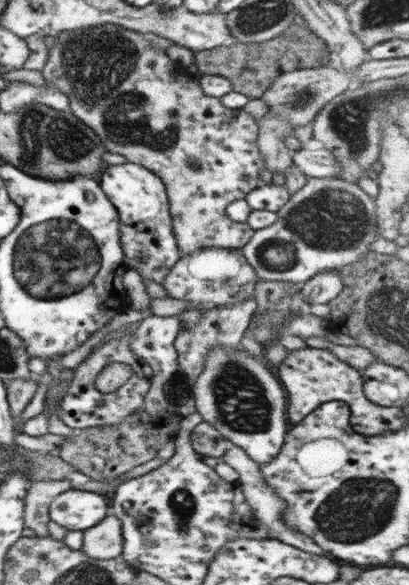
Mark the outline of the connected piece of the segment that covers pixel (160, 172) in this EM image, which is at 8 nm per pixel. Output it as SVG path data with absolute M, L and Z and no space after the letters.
M112 23L102 24L101 26L92 26L85 30L64 30L60 34L55 35L56 42L52 46L48 61L42 71L44 80L48 84L54 85L68 96L70 100L71 112L85 122L86 125L94 129L94 133L100 138L101 145L106 152L114 154L122 154L126 160L133 164L142 166L144 169L154 172L160 180L164 182L167 197L169 200L169 211L173 220L173 231L177 240L178 248L182 254L193 253L200 249L206 248L222 248L222 249L241 249L255 234L255 230L246 222L234 222L230 220L226 209L228 204L235 200L244 199L251 191L258 188L262 181L260 178L260 169L265 168L265 162L259 151L257 140L259 136L259 126L256 118L246 114L243 109L230 109L221 104L218 98L210 97L204 94L198 79L188 78L184 74L180 74L178 64L174 60L170 60L163 50L153 48L149 37L138 31L132 31L124 26L114 25Z

